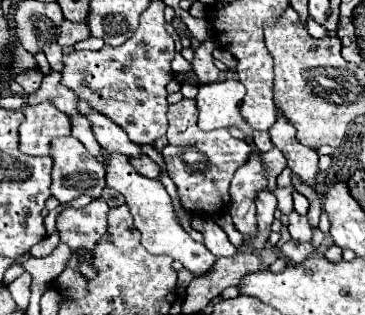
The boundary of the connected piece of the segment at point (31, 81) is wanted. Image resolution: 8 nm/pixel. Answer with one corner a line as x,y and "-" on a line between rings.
32,68
32,70
26,70
26,72
18,74
16,82
24,88
24,92
26,92
26,94
32,94
32,92
40,86
42,76
44,76
44,74
42,74
38,68

